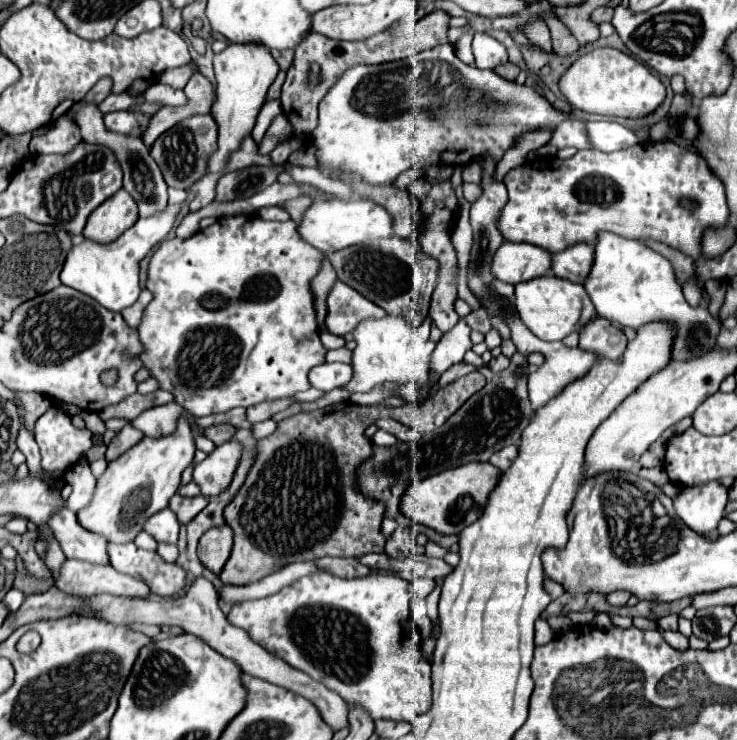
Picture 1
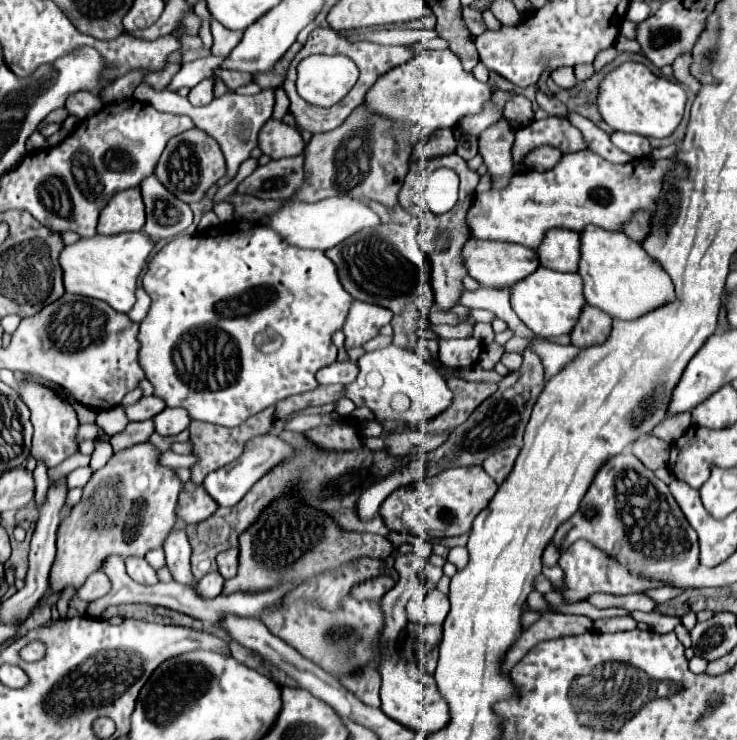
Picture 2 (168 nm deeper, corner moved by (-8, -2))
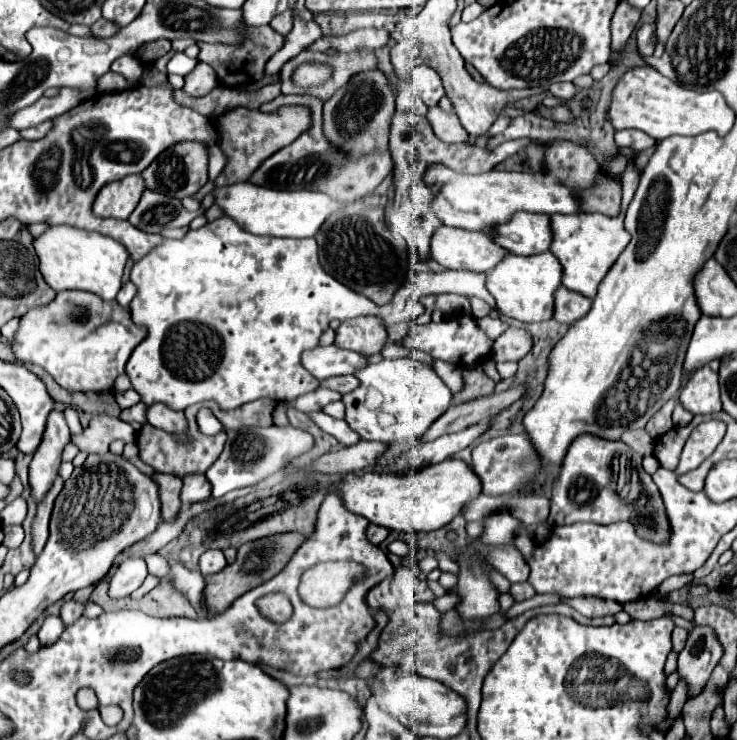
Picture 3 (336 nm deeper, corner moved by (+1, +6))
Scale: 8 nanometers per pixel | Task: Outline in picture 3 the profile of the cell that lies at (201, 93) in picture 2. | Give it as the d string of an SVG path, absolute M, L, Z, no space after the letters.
M199 62L199 64L195 66L195 70L185 76L185 86L183 86L183 90L185 90L189 96L205 96L205 94L209 94L215 86L217 86L217 74L215 74L215 70L213 70L209 64Z

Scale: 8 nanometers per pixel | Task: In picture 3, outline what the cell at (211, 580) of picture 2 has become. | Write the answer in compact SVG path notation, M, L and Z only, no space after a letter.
M207 550L201 558L199 558L199 570L203 576L209 576L209 574L215 574L219 570L223 570L227 566L225 562L225 556L221 550Z

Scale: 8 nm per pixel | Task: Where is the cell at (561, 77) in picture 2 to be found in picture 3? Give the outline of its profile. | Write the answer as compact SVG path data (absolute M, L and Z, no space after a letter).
M559 82L559 84L553 84L549 90L557 98L571 98L577 92L575 86L573 86L573 82Z

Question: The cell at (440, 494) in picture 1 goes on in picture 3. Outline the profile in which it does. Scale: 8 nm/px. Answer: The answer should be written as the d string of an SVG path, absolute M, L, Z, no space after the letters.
M447 458L439 464L431 464L423 470L411 470L403 474L375 474L365 472L363 476L343 476L341 490L345 506L351 512L363 514L371 524L395 530L395 532L433 532L447 526L459 516L465 506L481 496L479 476L471 466L457 458Z

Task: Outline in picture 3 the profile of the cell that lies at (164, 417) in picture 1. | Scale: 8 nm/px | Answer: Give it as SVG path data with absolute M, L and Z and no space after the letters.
M151 404L147 408L147 422L167 432L183 432L183 426L187 426L183 412L175 412L165 404Z

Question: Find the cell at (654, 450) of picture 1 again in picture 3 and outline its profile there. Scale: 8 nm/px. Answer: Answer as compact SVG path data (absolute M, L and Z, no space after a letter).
M627 430L621 440L631 446L637 454L641 456L651 456L653 448L655 448L655 440L647 434L647 430Z

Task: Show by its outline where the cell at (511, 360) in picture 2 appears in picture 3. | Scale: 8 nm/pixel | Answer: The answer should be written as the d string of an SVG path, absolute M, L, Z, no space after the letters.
M507 328L491 348L491 358L495 362L505 362L505 360L521 360L529 350L531 350L531 334L525 332L523 328Z

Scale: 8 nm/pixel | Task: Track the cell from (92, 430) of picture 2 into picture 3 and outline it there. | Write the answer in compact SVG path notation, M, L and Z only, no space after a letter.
M53 410L47 420L43 442L29 464L29 486L31 486L35 504L39 504L47 496L55 478L59 476L61 454L69 440L71 440L71 432L63 412Z

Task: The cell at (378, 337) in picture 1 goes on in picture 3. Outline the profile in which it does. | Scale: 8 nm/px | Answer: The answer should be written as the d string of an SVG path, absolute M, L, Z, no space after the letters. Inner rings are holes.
M411 356L395 360L383 358L377 364L367 364L359 368L353 376L359 378L359 386L343 396L343 404L347 408L345 420L363 440L379 440L391 446L387 456L379 458L377 464L391 462L391 458L403 454L411 446L419 446L419 440L425 434L425 430L451 404L451 390L447 388L447 384L435 374L431 366L421 364ZM381 410L393 414L395 422L389 426L381 426L377 418Z

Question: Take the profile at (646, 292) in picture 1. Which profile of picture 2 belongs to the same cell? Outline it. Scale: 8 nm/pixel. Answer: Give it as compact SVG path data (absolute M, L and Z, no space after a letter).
M588 226L588 230L580 232L578 274L584 280L586 302L604 310L612 318L634 320L674 298L668 274L652 258L648 258L640 242L632 242L620 230L600 230L598 226Z

